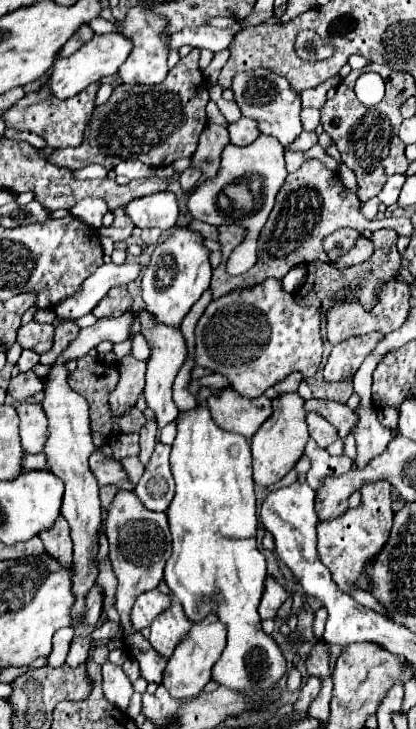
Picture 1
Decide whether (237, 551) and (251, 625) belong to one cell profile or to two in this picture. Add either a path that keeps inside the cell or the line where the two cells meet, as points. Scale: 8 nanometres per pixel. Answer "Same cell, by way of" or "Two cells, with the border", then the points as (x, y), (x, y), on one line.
Same cell, by way of (248, 613)

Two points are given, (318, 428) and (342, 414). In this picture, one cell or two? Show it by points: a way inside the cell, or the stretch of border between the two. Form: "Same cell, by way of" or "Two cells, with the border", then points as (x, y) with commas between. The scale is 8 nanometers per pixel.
Two cells, with the border (308, 413), (320, 414), (325, 420), (333, 424), (338, 430), (340, 439)

